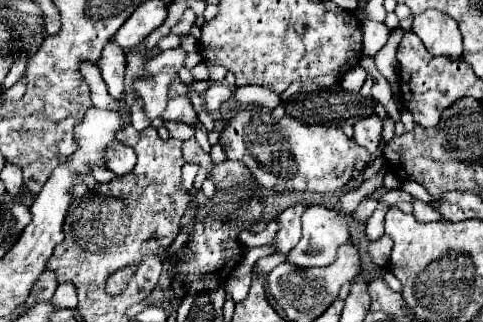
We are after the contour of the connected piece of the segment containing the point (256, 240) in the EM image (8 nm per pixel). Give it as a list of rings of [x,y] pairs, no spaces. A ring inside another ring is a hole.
[[[275,217],[275,219],[267,225],[267,229],[261,231],[261,233],[249,233],[249,231],[241,233],[241,243],[245,245],[245,249],[267,245],[267,243],[271,243],[271,239],[277,235],[277,231],[279,231],[279,217]]]

